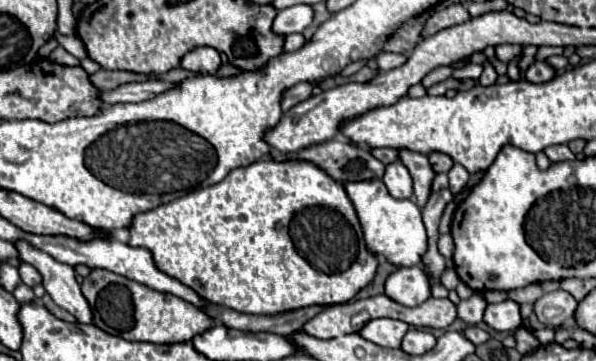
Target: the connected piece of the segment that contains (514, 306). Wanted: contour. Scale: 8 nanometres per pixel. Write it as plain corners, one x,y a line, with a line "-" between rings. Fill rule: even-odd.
505,300
499,304
487,304
483,322
495,330
501,332
513,332
521,326
521,316
519,316
519,304
513,300

